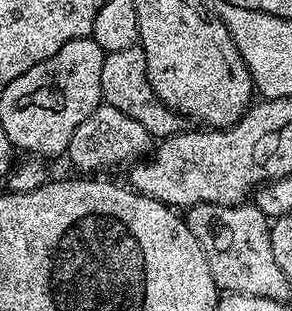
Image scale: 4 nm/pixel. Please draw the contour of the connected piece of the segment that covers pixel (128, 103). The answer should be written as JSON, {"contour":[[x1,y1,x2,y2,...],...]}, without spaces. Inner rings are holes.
{"contour":[[138,44,130,48,122,48,122,52,105,54,102,64,102,102,105,106,118,108,118,112,126,112,130,120,138,120,142,128,151,134,153,139,163,140,171,138,173,134,181,133,186,122,175,110,171,110,150,88,150,80,146,72,146,56]]}

